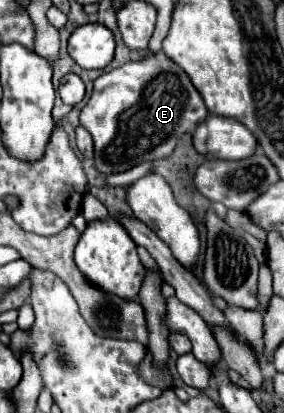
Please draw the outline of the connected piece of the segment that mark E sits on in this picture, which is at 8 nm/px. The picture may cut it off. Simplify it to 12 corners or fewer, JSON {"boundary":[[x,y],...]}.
{"boundary":[[162,50],[102,74],[80,114],[94,166],[172,156],[206,116]]}

